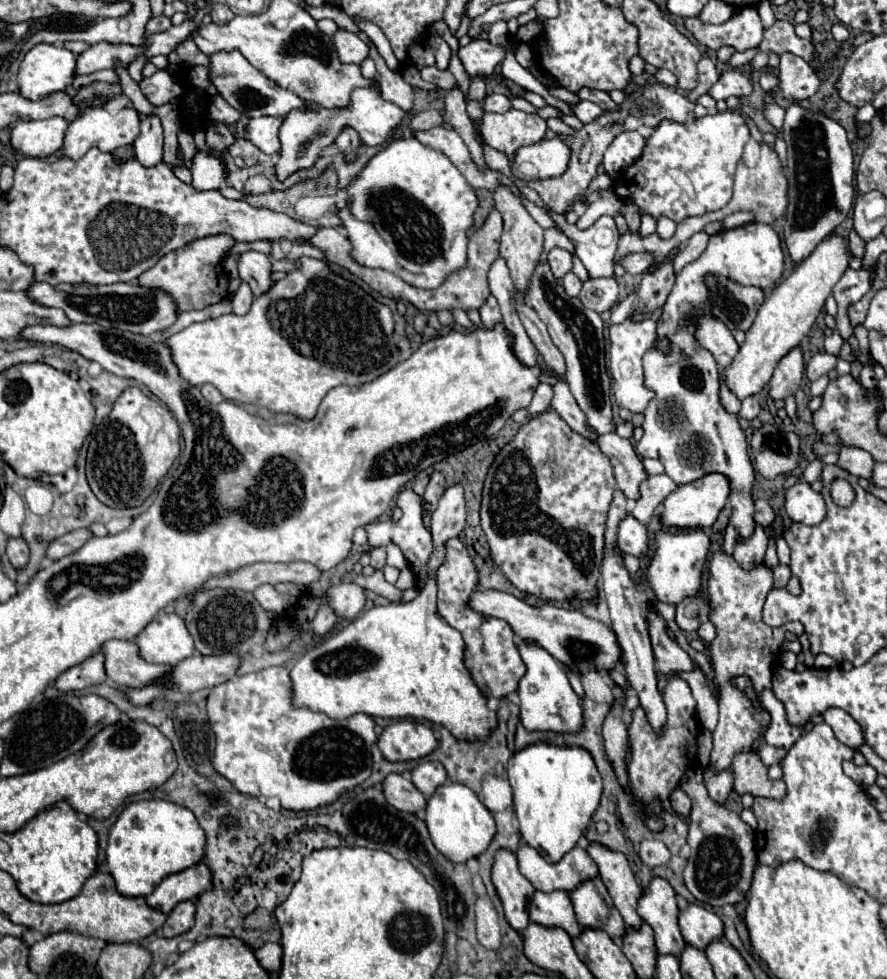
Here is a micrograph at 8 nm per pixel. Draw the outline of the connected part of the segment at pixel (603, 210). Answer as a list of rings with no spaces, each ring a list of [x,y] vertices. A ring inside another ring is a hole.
[[[608,189],[600,195],[600,199],[592,201],[588,205],[588,209],[580,215],[580,219],[576,221],[578,229],[588,229],[590,225],[594,225],[602,215],[618,215],[622,207],[622,201]]]

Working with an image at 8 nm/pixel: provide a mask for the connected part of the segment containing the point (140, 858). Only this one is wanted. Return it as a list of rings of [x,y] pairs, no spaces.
[[[164,799],[132,801],[124,807],[118,821],[110,829],[106,861],[122,895],[146,897],[160,885],[164,877],[200,863],[204,857],[204,845],[204,831],[194,813],[186,807]]]

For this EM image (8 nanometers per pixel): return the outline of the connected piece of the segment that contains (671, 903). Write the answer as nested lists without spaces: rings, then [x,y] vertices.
[[[654,877],[648,883],[648,889],[638,899],[636,911],[654,929],[658,953],[670,953],[678,957],[680,951],[684,951],[686,941],[678,929],[676,893],[666,879]]]

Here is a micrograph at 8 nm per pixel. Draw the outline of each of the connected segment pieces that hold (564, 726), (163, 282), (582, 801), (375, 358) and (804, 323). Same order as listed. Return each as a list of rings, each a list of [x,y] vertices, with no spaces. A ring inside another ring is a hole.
[[[518,641],[520,657],[526,665],[526,673],[518,683],[520,695],[520,719],[528,731],[558,731],[558,733],[576,733],[582,723],[580,697],[570,687],[564,667],[536,641]]]
[[[220,233],[196,239],[168,255],[164,255],[152,269],[148,269],[144,275],[138,277],[138,283],[142,287],[160,287],[168,295],[172,295],[178,303],[178,313],[192,311],[192,309],[204,309],[208,305],[214,305],[222,301],[228,295],[228,279],[222,271],[222,259],[228,249],[236,245],[236,239]]]
[[[538,741],[514,753],[506,771],[524,841],[536,847],[546,861],[560,861],[586,833],[600,803],[602,779],[592,755],[582,747],[558,747]]]
[[[302,257],[302,269],[298,271],[290,271],[286,275],[284,281],[276,281],[274,287],[260,295],[258,299],[254,299],[250,311],[242,317],[230,313],[230,315],[222,315],[218,319],[210,319],[210,321],[204,321],[204,323],[192,323],[188,325],[186,329],[174,333],[172,337],[168,337],[164,343],[168,345],[168,349],[172,351],[172,361],[176,363],[178,371],[180,371],[180,377],[184,381],[188,381],[190,385],[194,387],[200,387],[204,383],[210,383],[214,385],[226,399],[230,401],[238,401],[238,403],[254,403],[254,405],[260,405],[260,407],[266,407],[274,413],[292,413],[300,419],[312,419],[316,415],[316,409],[320,405],[320,401],[324,399],[324,395],[332,389],[332,387],[338,387],[338,385],[360,385],[360,383],[368,383],[380,375],[384,375],[386,371],[390,371],[398,361],[400,361],[400,351],[394,343],[394,319],[392,319],[392,313],[386,305],[378,303],[376,299],[372,299],[366,291],[362,291],[358,285],[354,283],[348,283],[344,281],[340,275],[332,273],[328,269],[328,265],[324,261],[318,261],[318,259],[310,259],[310,257]]]
[[[828,237],[792,271],[790,277],[786,277],[778,287],[772,289],[772,293],[760,307],[754,325],[746,331],[746,341],[740,345],[738,355],[720,373],[724,385],[740,401],[758,395],[770,381],[778,361],[790,349],[800,345],[800,341],[812,329],[826,299],[832,295],[832,287],[838,283],[840,275],[844,275],[844,271],[848,269],[850,257],[852,255],[848,251],[848,243],[842,237]]]

